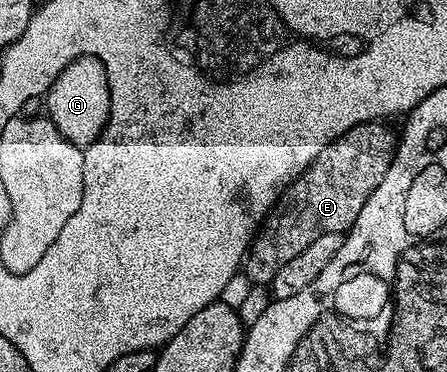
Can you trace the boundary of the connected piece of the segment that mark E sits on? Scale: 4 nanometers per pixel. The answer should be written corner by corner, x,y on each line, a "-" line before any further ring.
379,121
350,128
350,132
322,148
312,164
286,187
244,255
242,271
253,284
267,287
274,276
278,276
278,268
290,264
290,260
310,248
318,236
348,233
374,188
382,184
382,176
390,172
398,134
388,126
391,125

